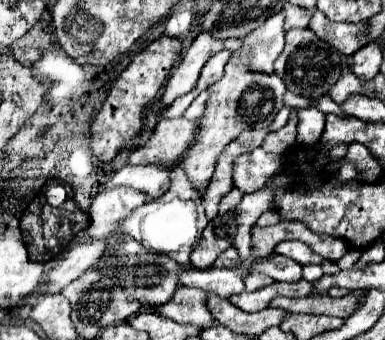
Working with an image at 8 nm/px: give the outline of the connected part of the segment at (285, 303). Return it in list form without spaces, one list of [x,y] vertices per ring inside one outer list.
[[[352,292],[352,296],[332,298],[332,296],[306,296],[306,298],[274,298],[270,302],[272,308],[282,308],[286,312],[304,312],[304,314],[326,314],[348,318],[354,308],[360,304],[360,292]]]

